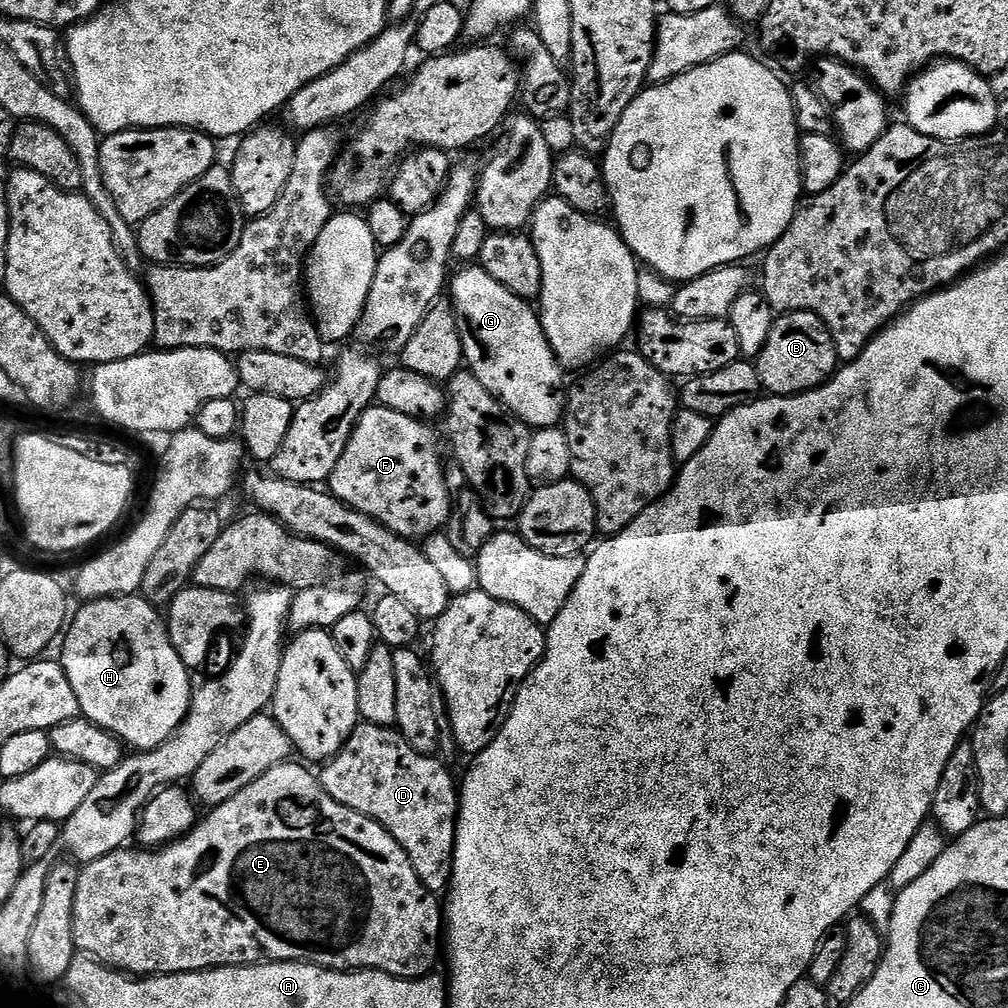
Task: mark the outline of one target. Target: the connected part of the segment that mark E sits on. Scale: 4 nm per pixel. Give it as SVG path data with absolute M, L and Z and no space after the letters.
M285 762L274 766L270 770L266 770L266 774L262 774L262 778L254 778L254 782L250 782L250 786L246 786L242 790L238 790L238 794L234 794L234 798L226 798L226 802L215 805L211 809L209 816L201 815L199 820L186 835L180 837L179 840L173 840L171 844L163 846L125 846L114 850L110 854L106 854L97 860L87 861L83 865L80 873L80 882L78 884L78 894L76 895L76 914L81 925L84 924L92 931L92 936L96 939L95 955L101 961L107 962L111 967L127 972L136 978L147 978L149 976L169 976L175 972L205 972L208 968L227 968L237 964L259 964L261 961L271 962L274 960L302 960L310 964L317 964L323 968L333 968L339 972L359 972L362 968L370 970L378 970L385 972L391 976L398 978L406 978L407 980L420 980L423 976L429 975L433 971L432 968L436 964L436 959L442 956L442 904L438 901L437 893L431 892L428 887L418 878L418 874L414 870L414 866L410 862L410 858L406 854L406 850L402 850L400 845L392 835L383 828L378 822L374 822L366 814L358 814L358 810L350 810L346 806L342 806L342 802L336 802L330 796L327 790L320 784L319 775L315 771L311 772L303 763L292 764L293 762Z

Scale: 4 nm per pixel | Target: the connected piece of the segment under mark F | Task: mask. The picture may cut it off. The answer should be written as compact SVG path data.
M379 406L367 408L358 418L350 434L350 442L346 442L346 450L342 450L338 466L334 466L334 474L326 482L332 495L340 497L359 512L373 516L392 532L412 538L427 538L439 533L452 517L454 492L448 487L446 464L440 461L440 440L428 424L431 423L427 419L398 414L398 410Z

